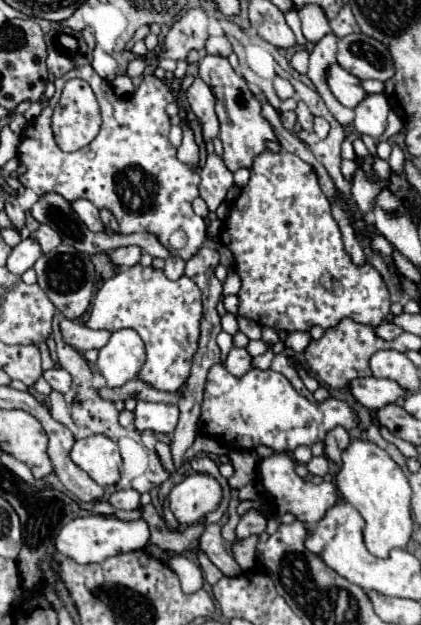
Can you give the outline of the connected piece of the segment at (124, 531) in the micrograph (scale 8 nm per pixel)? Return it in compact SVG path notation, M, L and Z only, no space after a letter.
M82 516L66 524L58 538L56 538L56 550L78 564L90 564L90 562L102 562L110 556L122 554L122 552L132 552L132 550L142 550L150 540L150 528L146 520L134 520L134 522L122 522L116 518L106 518L106 516Z

